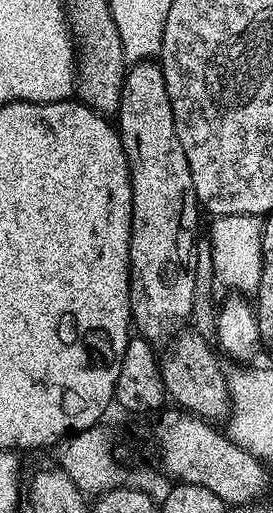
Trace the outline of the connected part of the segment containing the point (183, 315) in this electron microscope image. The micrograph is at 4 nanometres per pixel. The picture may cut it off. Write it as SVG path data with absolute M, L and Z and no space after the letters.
M152 59L134 63L125 73L125 85L121 91L121 105L115 113L115 124L121 133L123 150L129 163L129 177L133 191L133 225L129 239L129 314L134 329L154 346L164 345L182 331L181 324L188 321L195 300L195 262L197 212L199 205L195 186L191 182L191 170L187 166L187 154L179 146L175 134L175 122L171 102L167 94L167 82L163 78L160 63Z

